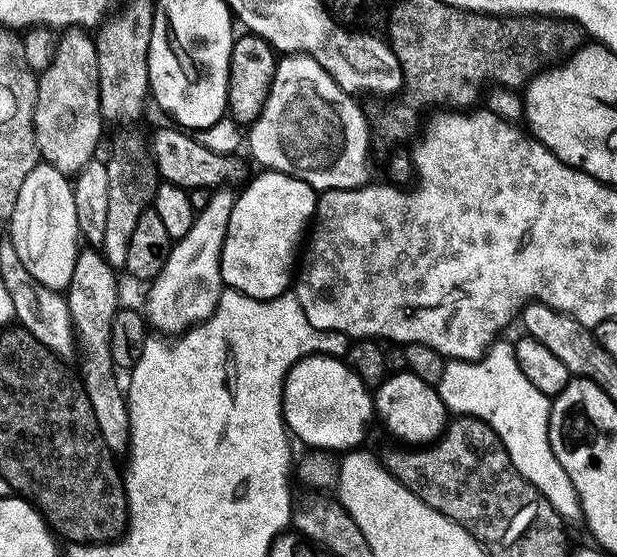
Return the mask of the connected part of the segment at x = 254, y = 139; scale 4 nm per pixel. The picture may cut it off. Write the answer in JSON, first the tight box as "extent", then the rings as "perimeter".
{"extent":[249,54,372,192],"perimeter":[[[293,54],[280,61],[273,76],[271,91],[265,100],[265,108],[258,120],[251,123],[249,133],[251,154],[263,165],[264,171],[288,174],[297,180],[305,180],[305,184],[309,184],[317,192],[360,190],[372,181],[372,127],[363,114],[362,105],[343,91],[317,60],[308,58],[305,54]]]}

